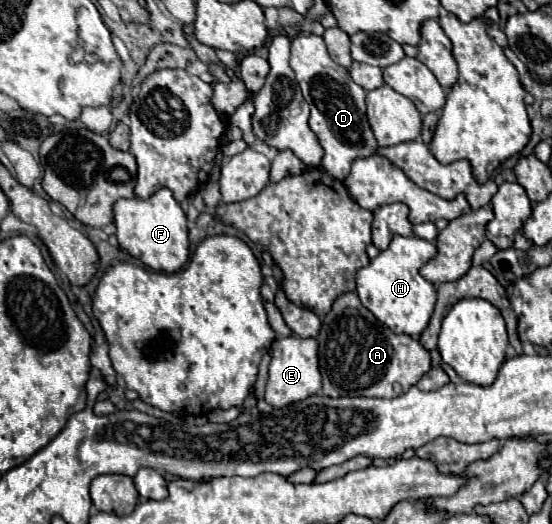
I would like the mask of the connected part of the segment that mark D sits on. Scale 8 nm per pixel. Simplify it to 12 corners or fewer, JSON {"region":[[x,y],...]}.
{"region":[[321,36],[291,42],[309,126],[337,180],[379,150],[365,90]]}

